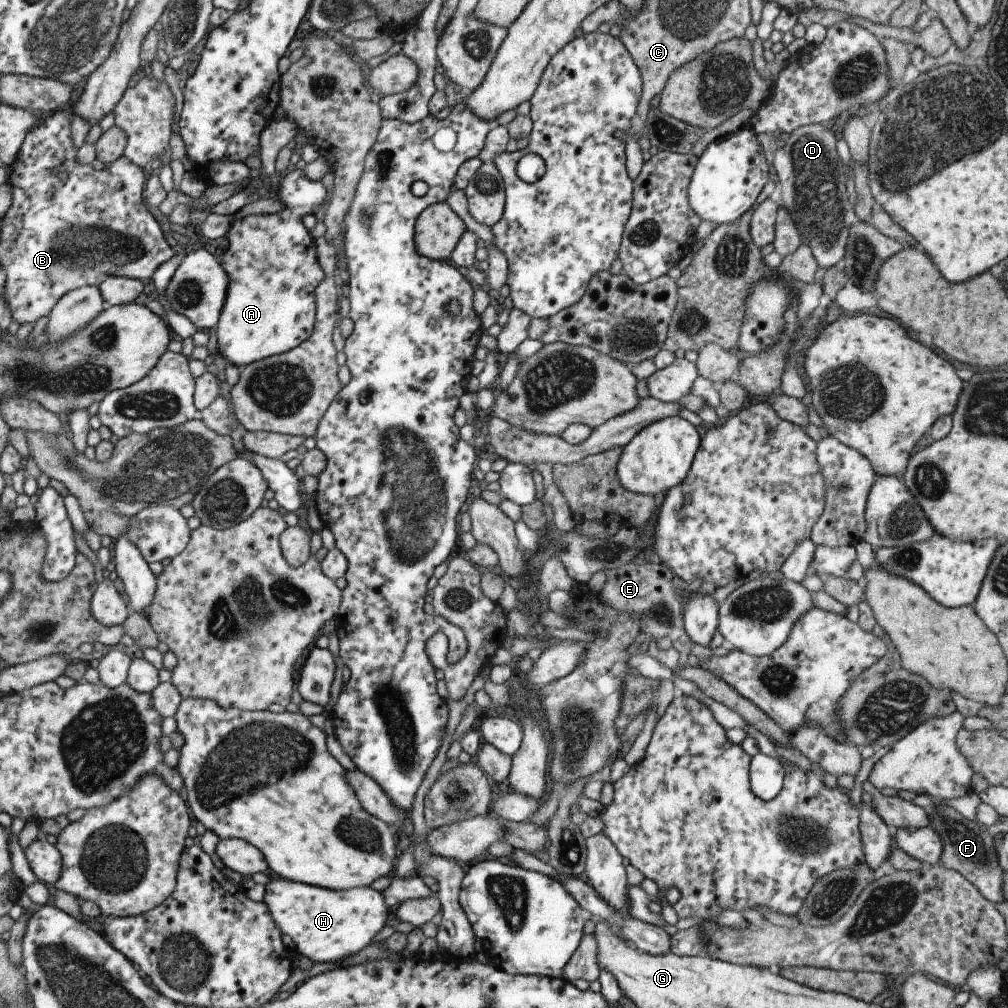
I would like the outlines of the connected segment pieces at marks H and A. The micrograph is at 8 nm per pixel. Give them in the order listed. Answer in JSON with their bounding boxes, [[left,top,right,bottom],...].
[[262,875,390,963],[216,168,328,366]]

